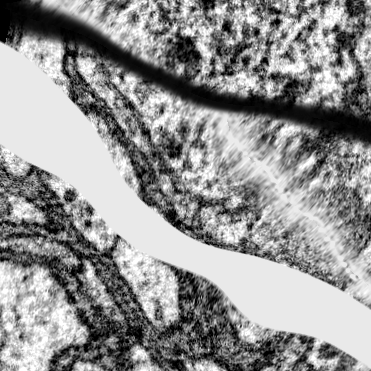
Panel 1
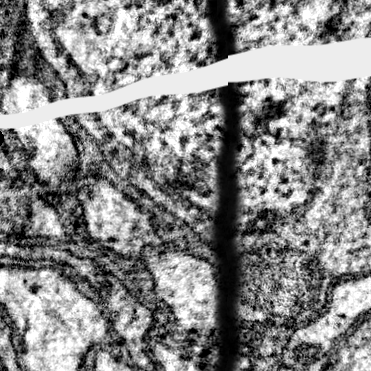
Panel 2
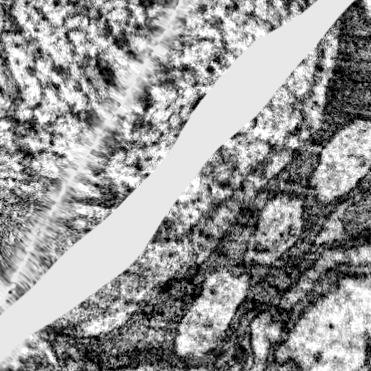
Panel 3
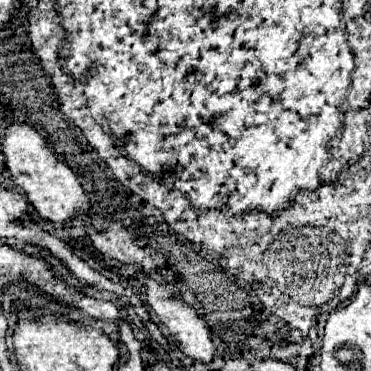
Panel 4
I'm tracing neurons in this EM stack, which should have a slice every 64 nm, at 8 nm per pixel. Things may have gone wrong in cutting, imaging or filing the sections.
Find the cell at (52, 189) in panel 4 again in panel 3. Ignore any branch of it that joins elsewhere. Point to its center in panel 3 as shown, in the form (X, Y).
(344, 160)

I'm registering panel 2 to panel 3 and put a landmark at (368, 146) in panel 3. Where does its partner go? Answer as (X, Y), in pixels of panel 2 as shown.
(30, 139)

